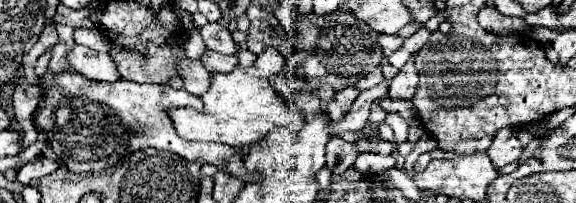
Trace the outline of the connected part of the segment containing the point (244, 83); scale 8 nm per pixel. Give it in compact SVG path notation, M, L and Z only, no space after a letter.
M267 48L257 56L257 62L249 68L237 66L229 74L211 72L211 86L201 96L203 110L197 112L195 108L167 108L173 128L185 140L207 140L207 142L221 142L227 146L243 146L253 144L265 138L275 126L287 126L291 130L301 130L305 118L301 112L287 104L269 84L271 74L281 74L287 68L285 58L275 50Z

